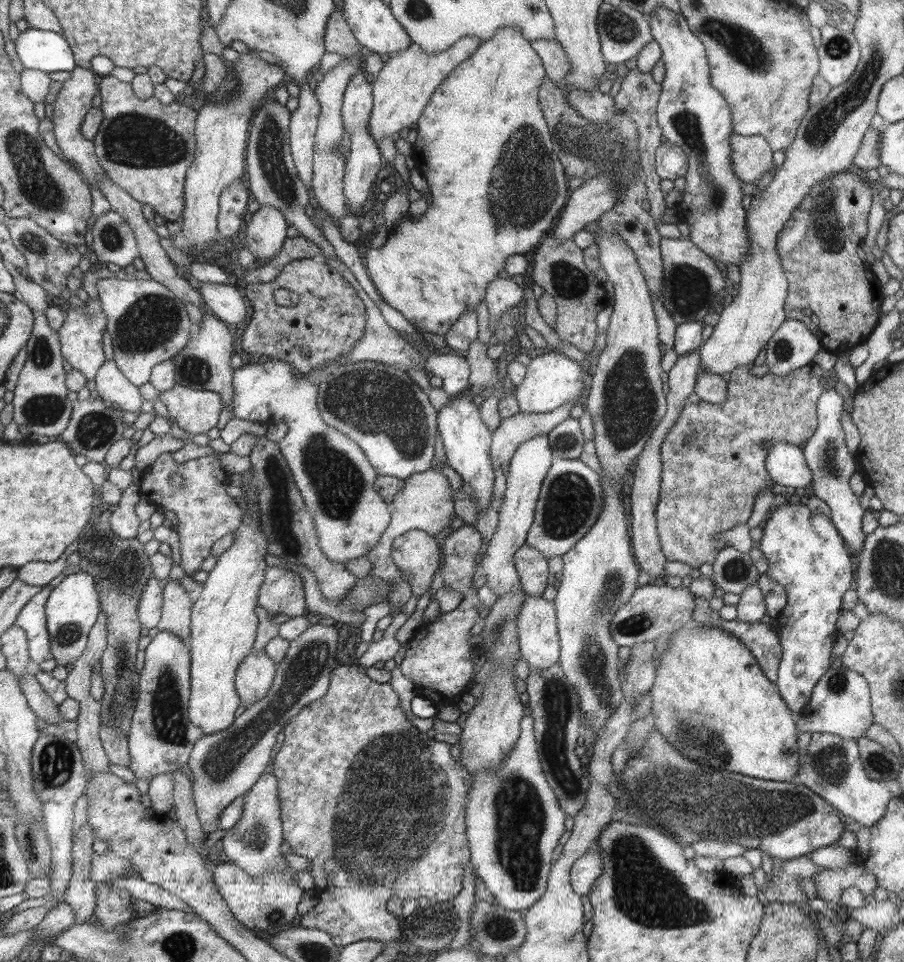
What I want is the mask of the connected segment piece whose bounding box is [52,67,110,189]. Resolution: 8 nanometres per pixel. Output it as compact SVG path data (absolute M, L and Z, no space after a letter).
M78 67L73 73L72 80L65 84L55 102L52 121L54 122L56 143L65 160L78 164L78 169L81 170L83 177L101 189L99 178L110 177L109 173L100 163L95 142L86 139L86 136L82 134L82 125L88 113L94 108L94 98L98 96L98 90L101 91L101 85L98 86L97 74L93 70Z

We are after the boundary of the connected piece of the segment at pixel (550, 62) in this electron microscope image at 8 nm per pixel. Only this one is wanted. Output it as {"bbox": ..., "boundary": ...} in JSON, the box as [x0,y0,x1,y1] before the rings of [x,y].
{"bbox":[531,39,570,85],"boundary":[[[550,39],[532,41],[531,46],[543,60],[546,79],[550,79],[556,85],[564,83],[570,75],[570,59],[566,56],[564,48],[556,40]]]}

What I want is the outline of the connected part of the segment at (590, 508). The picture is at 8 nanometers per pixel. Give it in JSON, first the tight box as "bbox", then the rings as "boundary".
{"bbox":[527,458,604,559],"boundary":[[[555,458],[536,506],[535,521],[527,535],[527,544],[547,559],[564,556],[598,522],[604,506],[600,475],[580,459]]]}

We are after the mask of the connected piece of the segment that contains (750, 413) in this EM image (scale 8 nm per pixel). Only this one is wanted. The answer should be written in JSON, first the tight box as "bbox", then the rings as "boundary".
{"bbox":[656,364,824,569],"boundary":[[[808,364],[800,370],[792,372],[790,375],[776,376],[769,372],[762,377],[756,377],[748,372],[750,368],[736,368],[731,373],[730,379],[727,381],[727,399],[721,405],[713,405],[708,401],[699,401],[698,403],[687,402],[677,423],[671,428],[662,443],[662,474],[660,478],[659,502],[656,508],[657,534],[660,541],[662,553],[668,562],[680,562],[694,569],[699,569],[702,564],[712,564],[719,555],[720,550],[728,548],[726,543],[720,543],[715,540],[718,534],[728,532],[732,528],[736,528],[738,524],[747,523],[752,515],[752,506],[754,506],[754,496],[756,490],[764,490],[764,488],[774,488],[770,473],[767,471],[766,460],[768,451],[775,442],[788,441],[789,443],[804,446],[808,439],[815,434],[819,428],[819,416],[817,415],[817,407],[819,406],[819,398],[824,392],[824,370],[816,364]]]}

